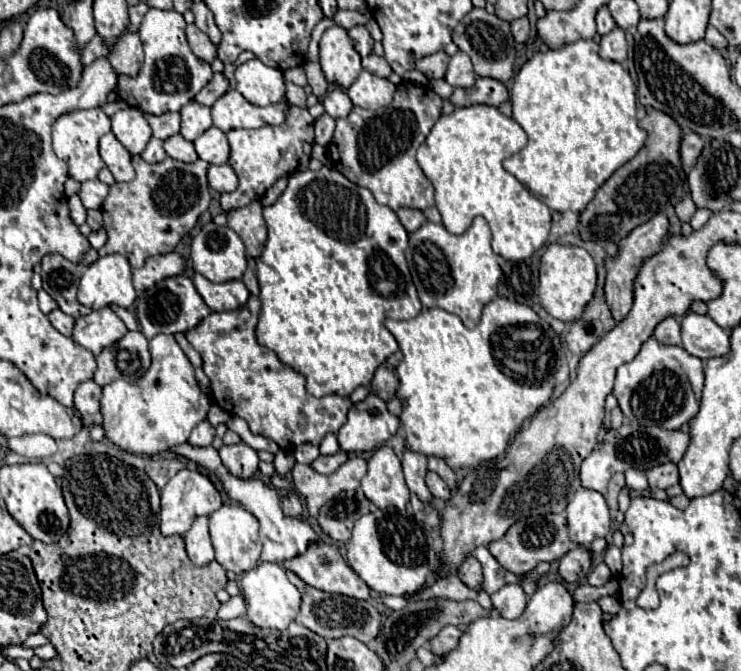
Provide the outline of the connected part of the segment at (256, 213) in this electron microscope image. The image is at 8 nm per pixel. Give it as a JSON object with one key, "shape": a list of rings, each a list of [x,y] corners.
{"shape":[[[253,201],[249,207],[233,209],[227,213],[227,225],[239,235],[239,239],[245,243],[247,255],[253,259],[261,255],[265,239],[267,239],[261,211],[263,211],[261,201]]]}

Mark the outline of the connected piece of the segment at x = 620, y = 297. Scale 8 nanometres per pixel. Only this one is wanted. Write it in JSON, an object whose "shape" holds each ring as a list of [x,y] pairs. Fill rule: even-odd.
{"shape":[[[655,215],[653,219],[649,219],[649,223],[643,223],[641,227],[635,227],[625,239],[621,239],[619,251],[617,251],[615,257],[607,257],[605,259],[605,269],[607,269],[605,301],[607,301],[615,321],[625,319],[625,315],[629,313],[629,307],[633,303],[633,279],[637,277],[637,271],[639,271],[641,263],[649,255],[655,255],[661,249],[661,243],[663,243],[663,239],[667,235],[667,227],[669,227],[667,217],[665,215]]]}

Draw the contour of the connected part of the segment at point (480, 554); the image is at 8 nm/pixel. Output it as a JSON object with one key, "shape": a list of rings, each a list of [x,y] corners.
{"shape":[[[475,547],[471,551],[471,555],[483,565],[483,589],[493,595],[495,591],[499,591],[503,585],[509,585],[509,583],[521,583],[523,581],[523,575],[515,575],[515,573],[509,573],[505,571],[497,559],[487,551],[487,547]]]}

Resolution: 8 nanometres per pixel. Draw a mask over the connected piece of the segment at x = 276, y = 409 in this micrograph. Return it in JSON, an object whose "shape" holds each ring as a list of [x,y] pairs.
{"shape":[[[249,295],[247,303],[239,309],[211,313],[187,333],[187,341],[203,359],[203,371],[211,381],[215,403],[227,413],[245,419],[251,433],[273,439],[289,453],[301,443],[319,445],[327,433],[335,435],[345,425],[353,401],[341,395],[313,397],[305,389],[305,377],[301,373],[283,365],[271,349],[257,343],[255,327],[259,311],[259,297]]]}

